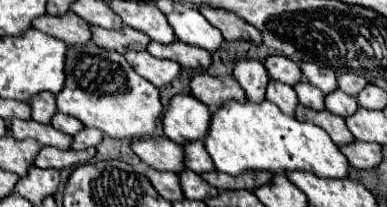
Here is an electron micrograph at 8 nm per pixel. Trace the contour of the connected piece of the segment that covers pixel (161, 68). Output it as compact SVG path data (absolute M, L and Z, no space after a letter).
M128 50L124 54L124 58L128 60L128 64L142 76L146 78L148 82L152 82L156 88L164 86L164 84L170 84L178 72L180 72L180 66L174 62L174 60L160 60L160 58L154 58L150 56L146 50L144 52L136 52L136 50Z

